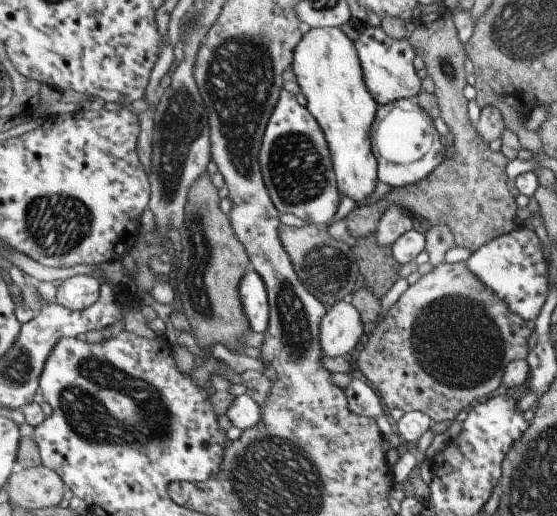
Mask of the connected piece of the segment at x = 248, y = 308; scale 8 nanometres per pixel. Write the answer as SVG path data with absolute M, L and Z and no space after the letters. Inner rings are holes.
M249 269L248 274L243 278L240 294L252 330L256 333L267 332L272 316L270 297L266 282L255 269Z

